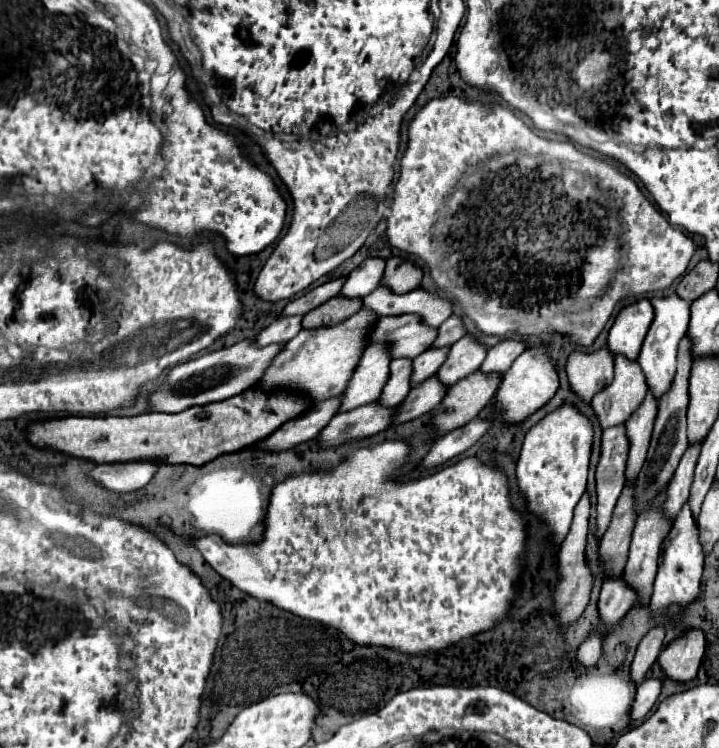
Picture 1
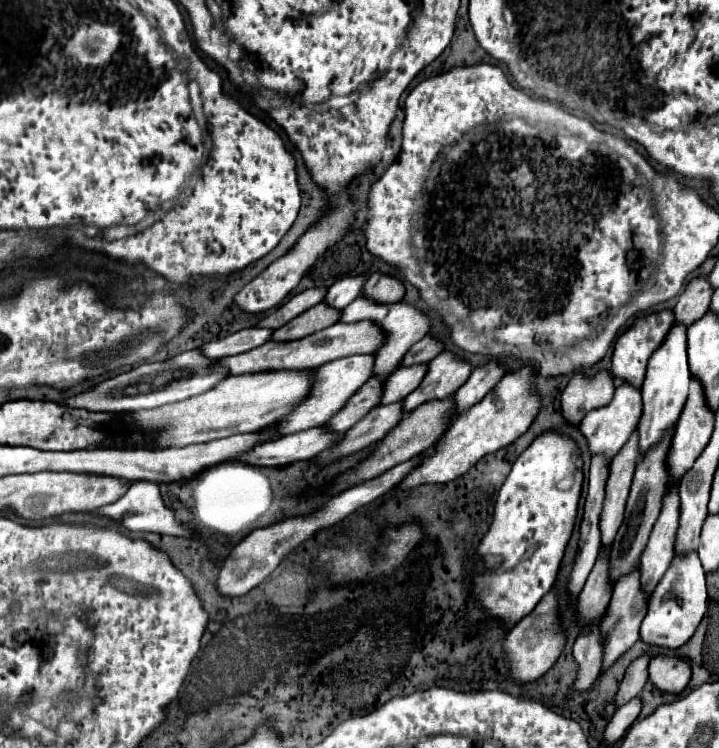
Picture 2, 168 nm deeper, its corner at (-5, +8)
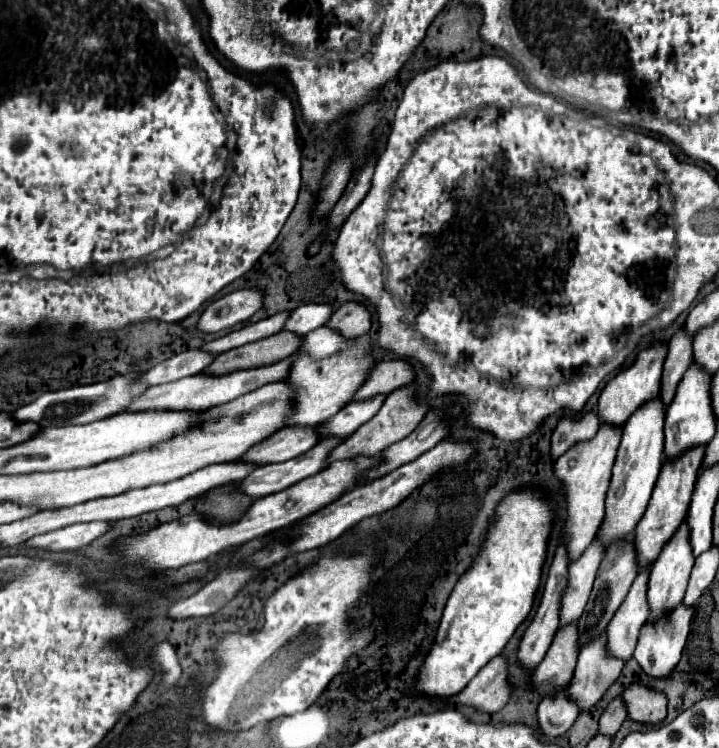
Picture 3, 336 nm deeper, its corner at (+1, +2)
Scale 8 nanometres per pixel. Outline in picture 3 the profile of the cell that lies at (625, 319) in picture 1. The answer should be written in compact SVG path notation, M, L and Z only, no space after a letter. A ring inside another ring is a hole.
M655 342L651 344L647 350L641 350L635 358L635 362L619 372L615 378L611 378L601 396L599 396L599 418L603 422L609 422L609 424L615 424L615 426L623 426L627 422L627 418L643 404L647 402L649 398L657 396L659 394L659 386L661 386L661 372L663 372L663 364L665 364L665 358L667 358L667 344L665 342Z

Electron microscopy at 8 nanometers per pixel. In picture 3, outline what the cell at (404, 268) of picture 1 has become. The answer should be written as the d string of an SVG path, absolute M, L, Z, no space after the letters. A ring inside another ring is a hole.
M345 302L329 318L327 326L337 328L345 338L357 338L371 328L371 312L361 302Z

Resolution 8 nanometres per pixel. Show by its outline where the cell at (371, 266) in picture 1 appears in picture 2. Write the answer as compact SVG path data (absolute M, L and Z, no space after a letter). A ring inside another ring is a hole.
M351 276L351 278L337 280L329 288L329 292L325 294L323 302L329 304L335 310L343 310L347 304L351 304L351 300L355 300L361 294L363 284L365 284L365 278L363 276Z

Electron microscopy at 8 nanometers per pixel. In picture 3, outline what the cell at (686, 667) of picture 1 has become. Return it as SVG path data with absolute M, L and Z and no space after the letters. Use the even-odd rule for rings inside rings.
M631 684L623 692L629 718L637 722L659 722L667 716L667 696L649 686Z

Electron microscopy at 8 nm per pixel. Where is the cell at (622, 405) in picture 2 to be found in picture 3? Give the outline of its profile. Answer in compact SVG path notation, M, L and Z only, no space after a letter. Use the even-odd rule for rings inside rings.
M601 422L597 434L591 440L577 442L555 462L555 474L557 478L563 480L567 488L567 522L563 526L561 536L569 538L567 550L571 560L575 560L585 550L585 546L589 546L605 516L605 494L609 490L611 468L619 450L621 434L623 434L623 428Z

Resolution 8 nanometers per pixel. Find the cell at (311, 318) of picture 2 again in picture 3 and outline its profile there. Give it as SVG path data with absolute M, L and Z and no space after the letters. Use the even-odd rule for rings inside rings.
M281 330L273 336L267 336L263 340L233 348L221 356L215 358L215 362L205 370L209 374L227 374L233 370L243 370L243 368L257 368L257 366L267 366L273 362L279 362L301 346L303 338L297 336L295 332Z

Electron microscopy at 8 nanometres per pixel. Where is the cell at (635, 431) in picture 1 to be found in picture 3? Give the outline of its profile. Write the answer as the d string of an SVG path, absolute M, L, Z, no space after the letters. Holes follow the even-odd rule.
M593 538L593 542L583 550L583 554L569 566L569 586L561 602L561 626L581 618L603 554L605 550L601 542Z

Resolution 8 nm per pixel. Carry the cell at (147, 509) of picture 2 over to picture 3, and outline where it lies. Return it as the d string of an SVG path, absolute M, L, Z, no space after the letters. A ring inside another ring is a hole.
M79 522L31 538L29 542L25 542L25 546L37 546L47 550L77 550L107 534L111 526L113 522Z

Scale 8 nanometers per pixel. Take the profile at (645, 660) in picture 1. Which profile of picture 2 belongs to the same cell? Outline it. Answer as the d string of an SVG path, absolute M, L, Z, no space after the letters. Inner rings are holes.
M641 656L637 658L625 672L625 678L619 686L619 692L615 696L615 706L623 706L629 700L633 700L635 696L639 696L639 692L643 690L645 682L647 682L647 664L649 664L649 656Z

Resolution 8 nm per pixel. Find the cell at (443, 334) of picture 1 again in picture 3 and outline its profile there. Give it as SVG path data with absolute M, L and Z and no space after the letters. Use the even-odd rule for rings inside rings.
M399 358L399 360L385 360L375 366L371 372L371 378L365 382L365 386L355 394L353 400L365 400L377 394L389 394L399 386L411 384L415 378L413 366Z

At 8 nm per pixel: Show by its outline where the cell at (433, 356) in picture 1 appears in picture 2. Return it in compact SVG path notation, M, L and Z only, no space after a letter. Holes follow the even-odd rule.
M409 366L409 368L397 368L389 378L387 384L383 384L383 400L379 400L379 406L399 402L407 396L407 392L415 390L417 384L423 380L427 366Z

